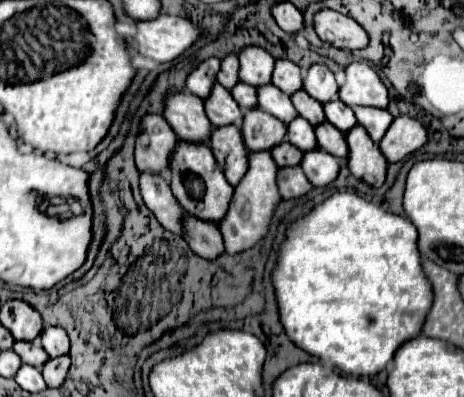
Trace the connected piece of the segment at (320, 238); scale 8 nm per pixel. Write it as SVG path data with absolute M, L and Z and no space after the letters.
M350 192L328 196L288 226L270 278L280 324L292 344L352 378L374 376L392 360L400 342L418 336L432 302L416 250L416 228L404 216L390 214Z

